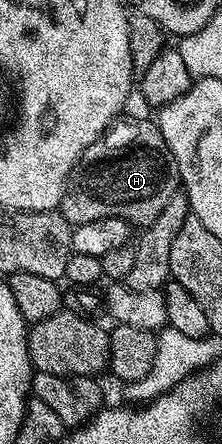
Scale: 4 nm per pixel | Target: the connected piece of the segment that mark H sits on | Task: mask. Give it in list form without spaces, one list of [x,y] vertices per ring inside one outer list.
[[[117,121],[76,162],[58,208],[73,225],[98,221],[98,217],[122,217],[133,228],[149,227],[162,213],[166,201],[181,186],[174,157],[155,122]]]

